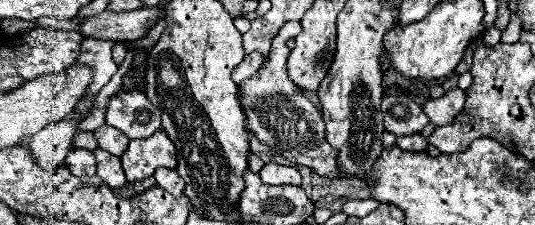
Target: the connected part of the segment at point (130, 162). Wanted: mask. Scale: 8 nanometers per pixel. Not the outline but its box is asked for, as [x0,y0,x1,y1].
[121,131,177,181]

